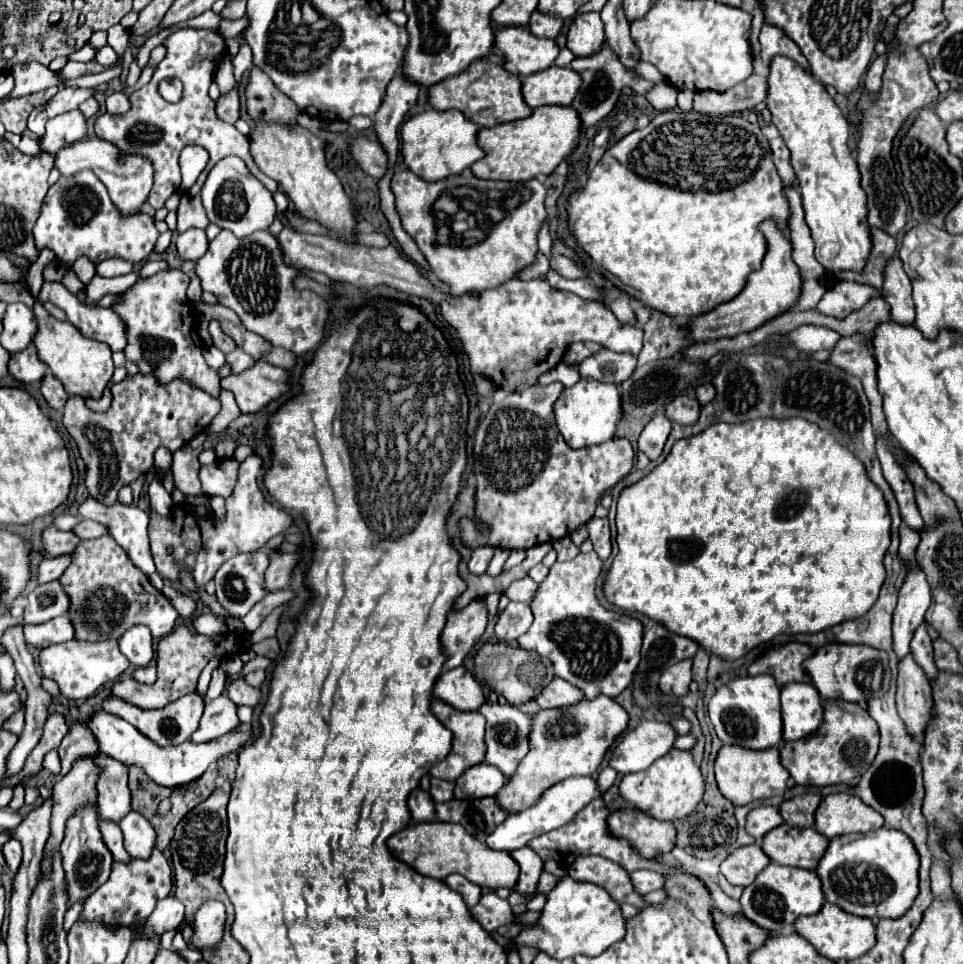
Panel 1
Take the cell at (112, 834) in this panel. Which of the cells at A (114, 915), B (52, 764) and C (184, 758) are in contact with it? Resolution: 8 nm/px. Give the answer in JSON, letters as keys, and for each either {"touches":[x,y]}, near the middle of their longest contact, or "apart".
{"A":{"touches":[122,860]},"B":"apart","C":"apart"}

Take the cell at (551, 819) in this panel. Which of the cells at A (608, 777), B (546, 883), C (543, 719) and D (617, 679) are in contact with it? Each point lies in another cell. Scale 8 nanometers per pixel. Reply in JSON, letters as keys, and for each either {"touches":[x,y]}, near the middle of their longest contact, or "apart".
{"A":{"touches":[598,785]},"B":"apart","C":{"touches":[548,789]},"D":"apart"}

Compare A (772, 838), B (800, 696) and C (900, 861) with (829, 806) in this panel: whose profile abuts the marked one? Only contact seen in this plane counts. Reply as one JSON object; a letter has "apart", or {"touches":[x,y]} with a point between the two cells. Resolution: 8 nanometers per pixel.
{"A":{"touches":[821,833]},"B":"apart","C":{"touches":[855,832]}}

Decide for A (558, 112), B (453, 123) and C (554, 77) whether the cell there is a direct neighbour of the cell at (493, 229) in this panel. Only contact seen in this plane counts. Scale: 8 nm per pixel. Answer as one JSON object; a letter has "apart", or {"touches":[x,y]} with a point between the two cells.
{"A":{"touches":[500,179]},"B":{"touches":[438,179]},"C":"apart"}

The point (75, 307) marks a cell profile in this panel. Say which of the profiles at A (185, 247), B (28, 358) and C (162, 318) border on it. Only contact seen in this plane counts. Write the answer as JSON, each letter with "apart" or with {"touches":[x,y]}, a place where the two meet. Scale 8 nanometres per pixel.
{"A":"apart","B":"apart","C":{"touches":[123,323]}}

